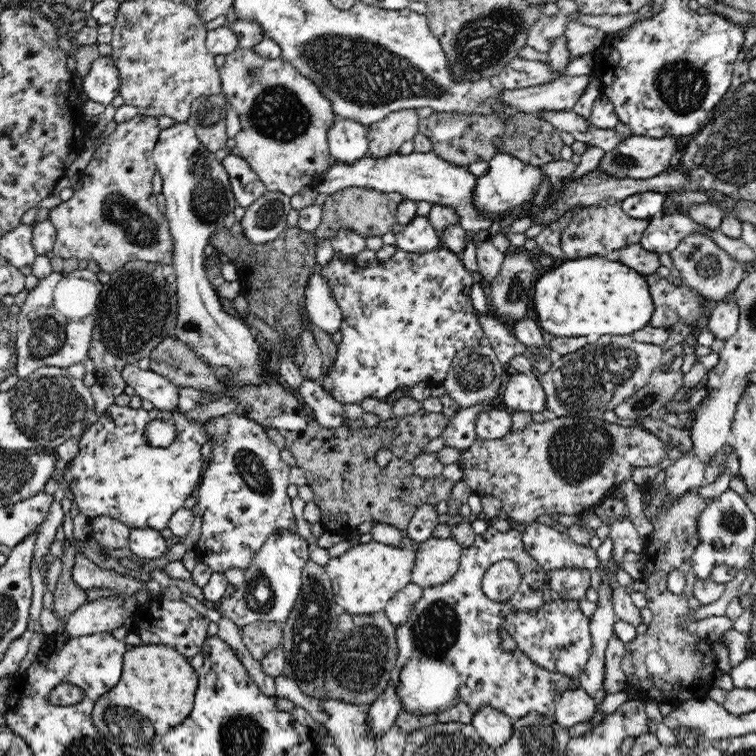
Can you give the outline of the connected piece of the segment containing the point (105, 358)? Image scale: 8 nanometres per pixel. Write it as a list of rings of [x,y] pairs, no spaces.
[[[130,260],[110,273],[108,282],[102,283],[96,312],[88,357],[95,362],[97,382],[107,384],[118,396],[126,386],[121,376],[124,366],[148,357],[166,334],[175,334],[177,289],[168,284],[159,262]]]

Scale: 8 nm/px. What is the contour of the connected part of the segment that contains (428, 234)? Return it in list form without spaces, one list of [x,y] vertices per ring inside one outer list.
[[[416,214],[408,224],[404,225],[404,229],[401,232],[395,234],[395,237],[395,246],[400,250],[405,250],[406,252],[422,253],[442,246],[440,232],[434,229],[428,216],[426,217],[424,215]]]

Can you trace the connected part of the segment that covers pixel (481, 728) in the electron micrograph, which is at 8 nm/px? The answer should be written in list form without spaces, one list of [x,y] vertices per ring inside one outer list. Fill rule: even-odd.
[[[491,706],[478,708],[473,713],[471,724],[493,748],[503,746],[512,736],[512,718]]]

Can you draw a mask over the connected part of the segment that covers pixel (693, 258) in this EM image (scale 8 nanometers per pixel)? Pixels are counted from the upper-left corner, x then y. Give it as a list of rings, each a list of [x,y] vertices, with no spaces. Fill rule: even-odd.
[[[691,234],[686,236],[670,254],[673,265],[680,271],[679,276],[683,283],[704,298],[716,302],[721,302],[728,292],[732,292],[740,280],[746,276],[746,265],[741,264],[706,235]]]

